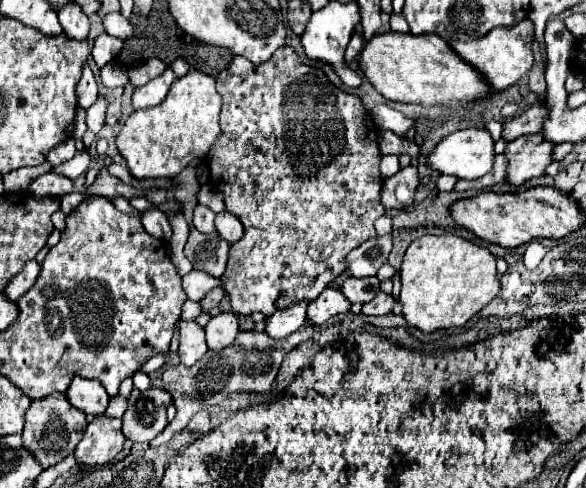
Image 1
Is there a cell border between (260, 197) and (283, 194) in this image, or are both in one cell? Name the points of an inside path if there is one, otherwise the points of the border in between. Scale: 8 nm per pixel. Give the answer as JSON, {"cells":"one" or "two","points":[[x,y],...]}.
{"cells":"one","points":[[271,196]]}

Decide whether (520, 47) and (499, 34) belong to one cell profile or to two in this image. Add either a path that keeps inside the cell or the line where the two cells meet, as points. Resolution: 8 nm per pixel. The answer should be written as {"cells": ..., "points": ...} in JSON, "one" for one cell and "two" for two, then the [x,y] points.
{"cells":"one","points":[[510,41]]}

